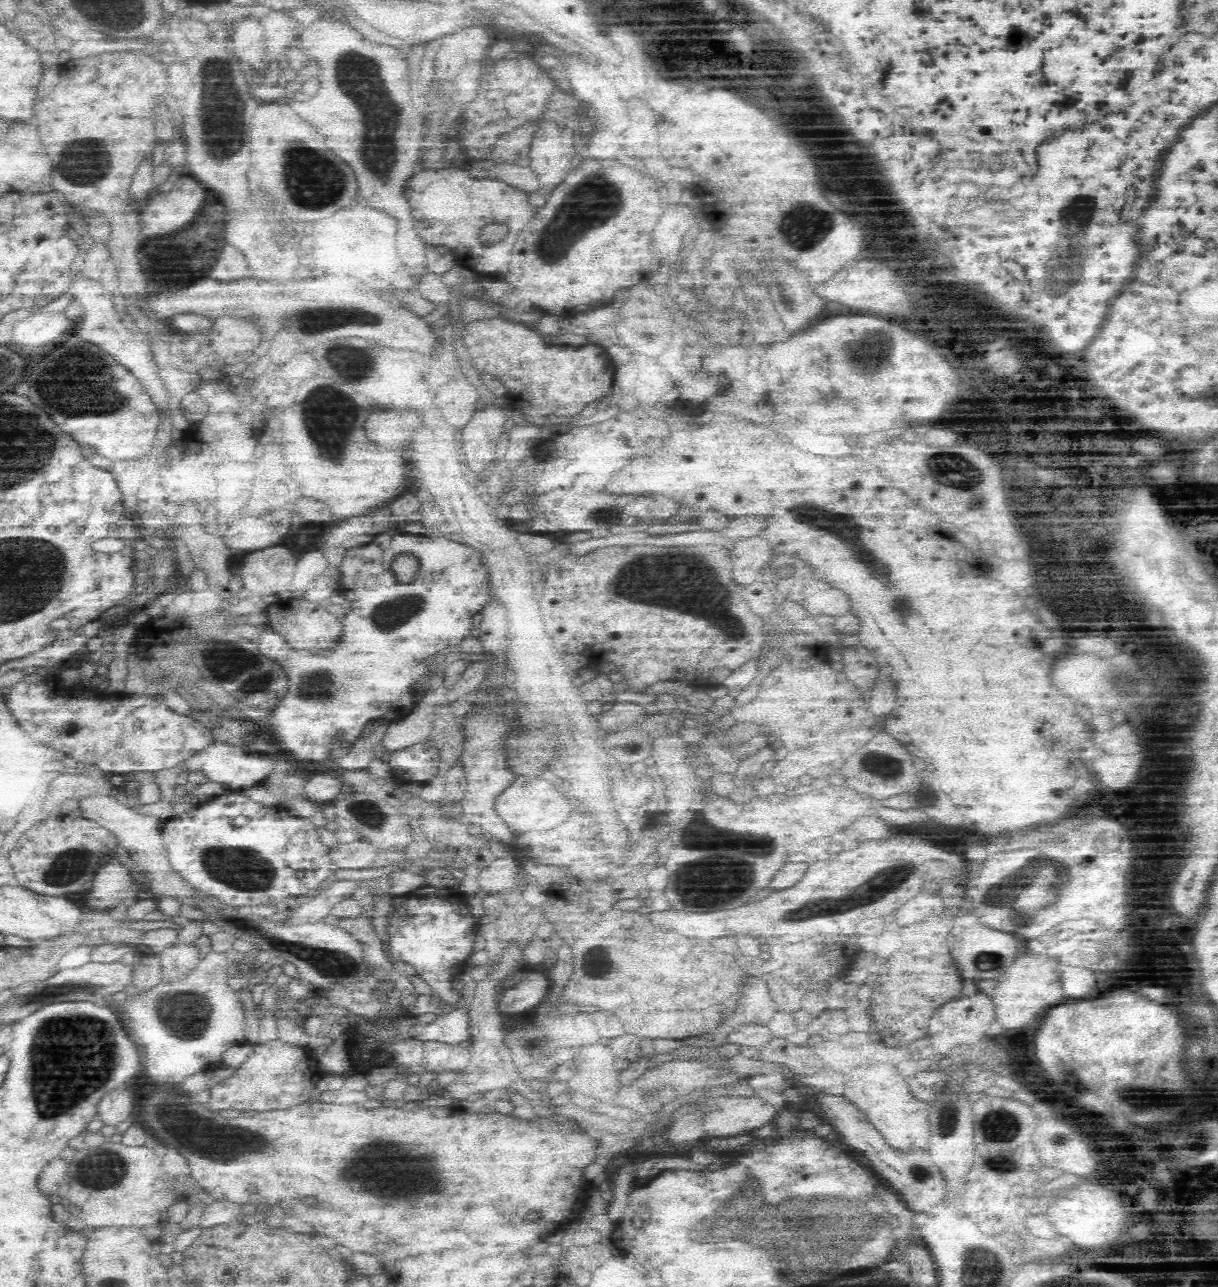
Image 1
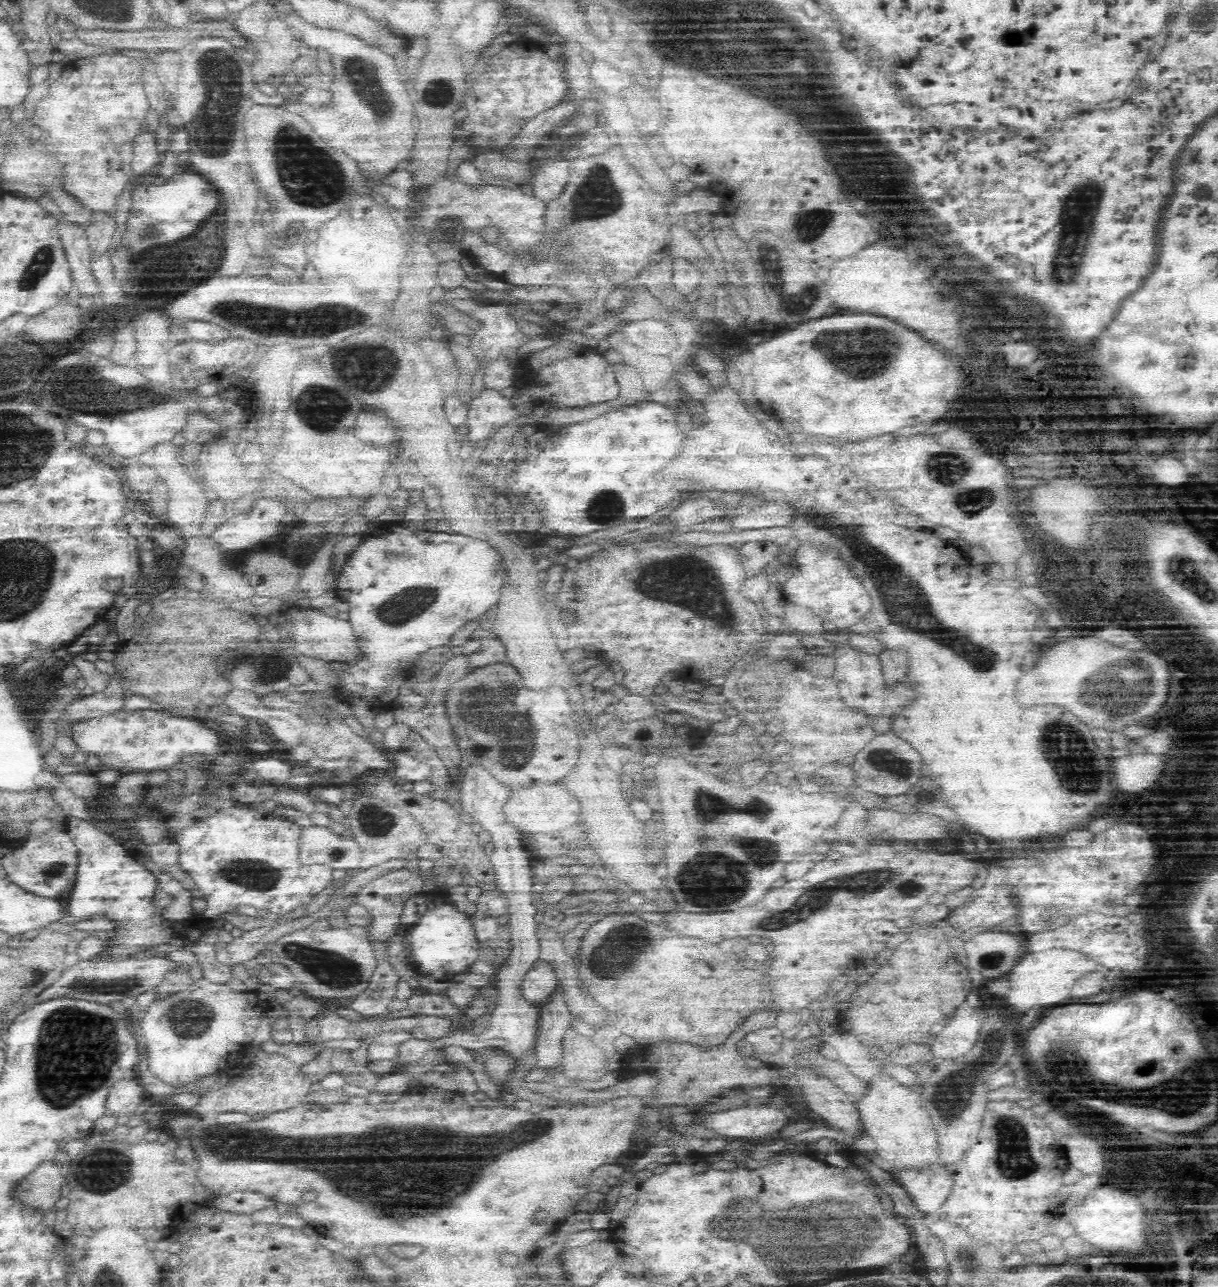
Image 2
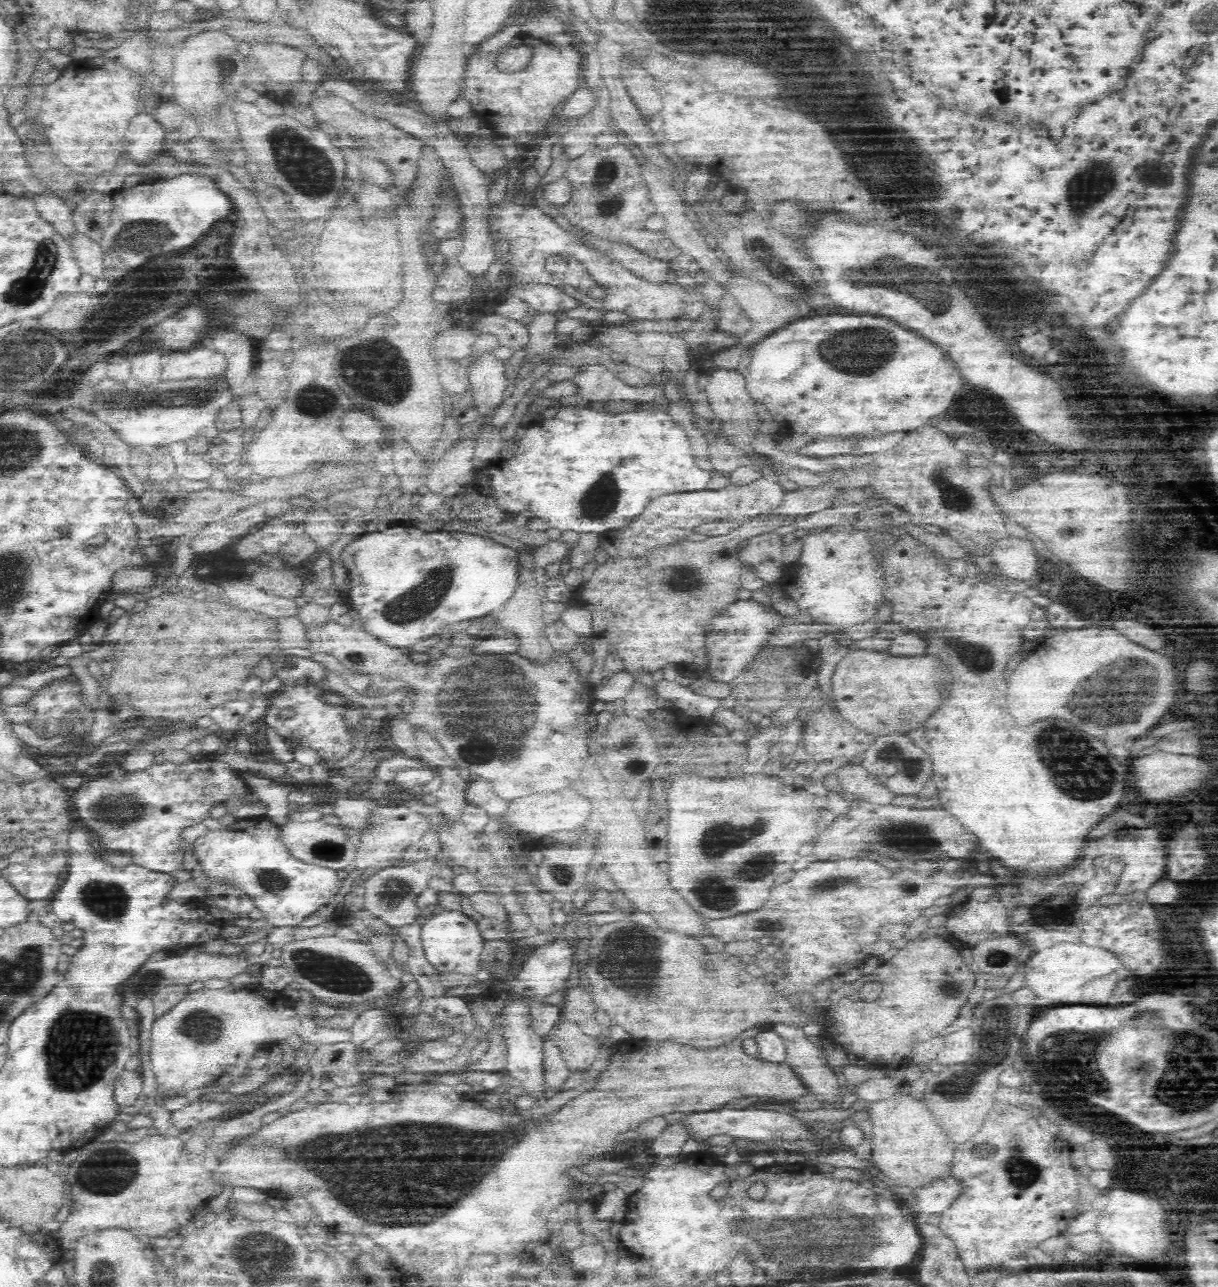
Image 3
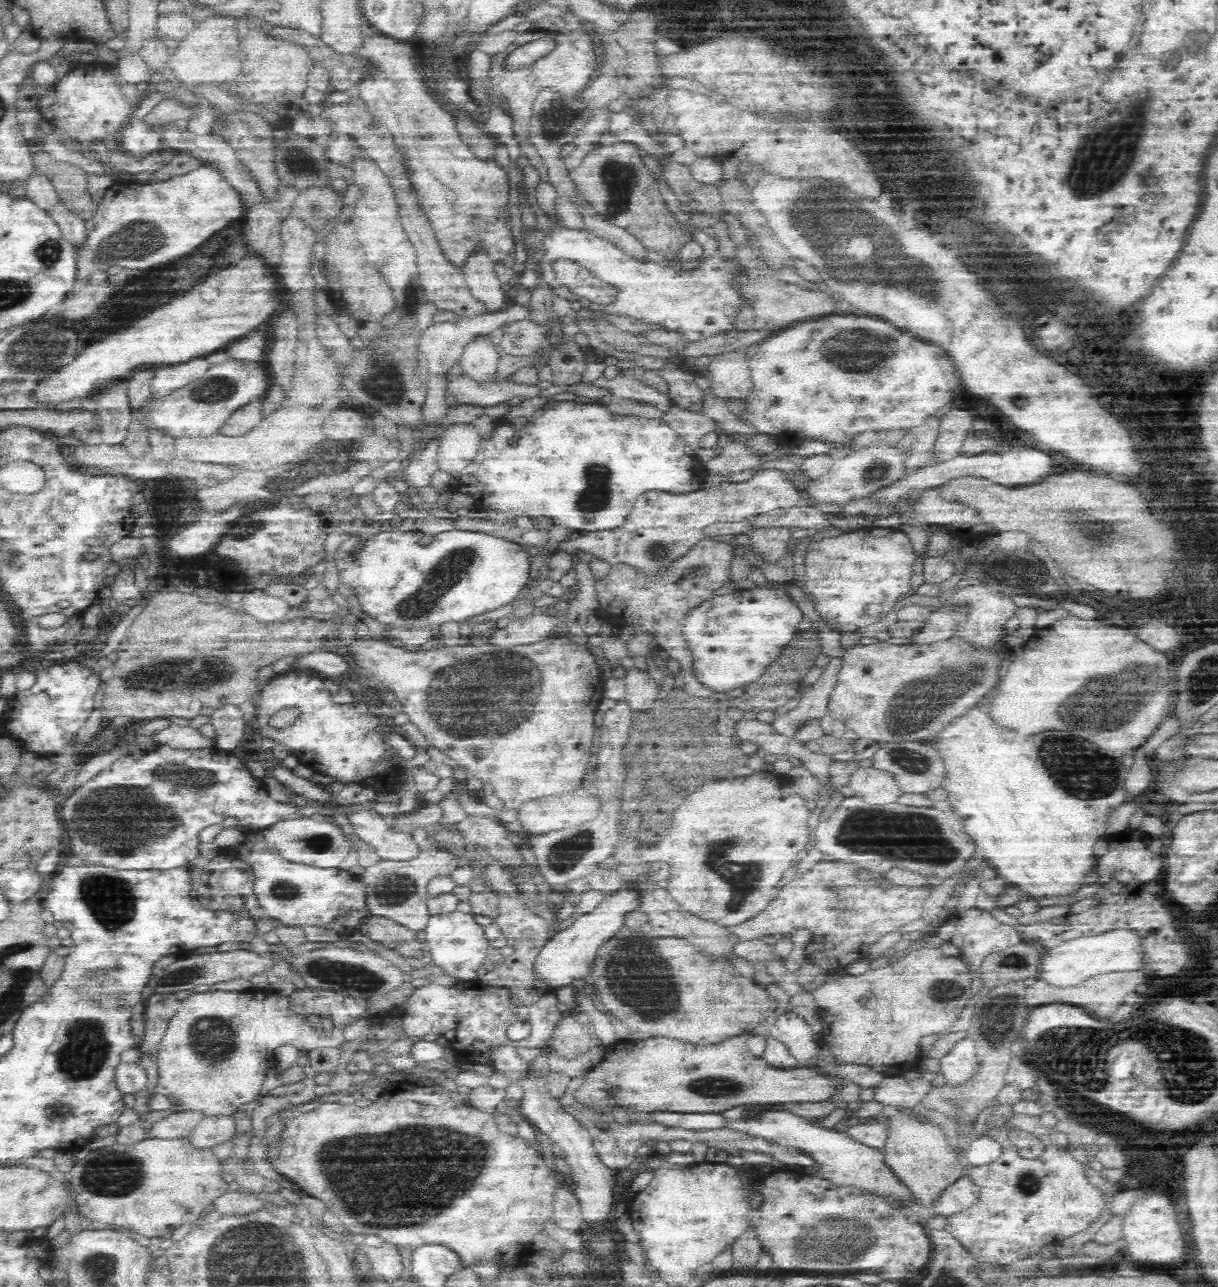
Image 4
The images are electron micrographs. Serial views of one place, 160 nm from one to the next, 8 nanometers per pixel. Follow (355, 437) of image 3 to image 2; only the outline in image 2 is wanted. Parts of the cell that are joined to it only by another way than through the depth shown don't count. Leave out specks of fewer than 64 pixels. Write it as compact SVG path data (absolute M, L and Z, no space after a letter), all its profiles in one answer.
M360 412L356 420L356 436L370 444L392 444L396 440L396 428L386 416L372 412Z

